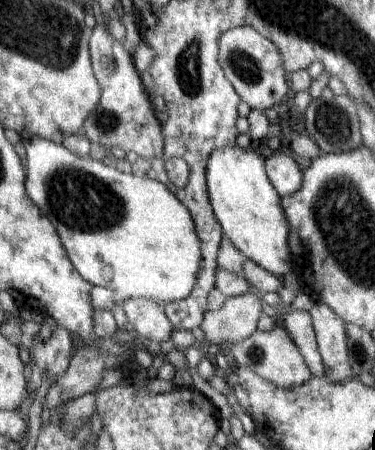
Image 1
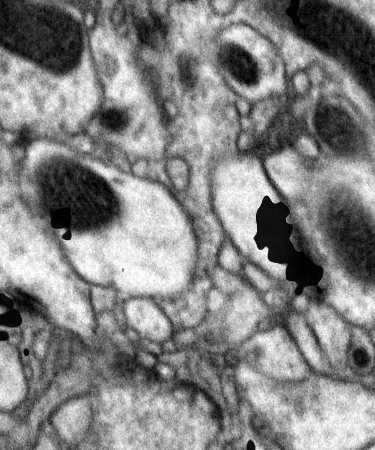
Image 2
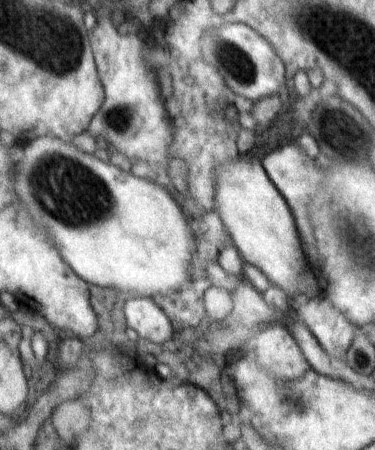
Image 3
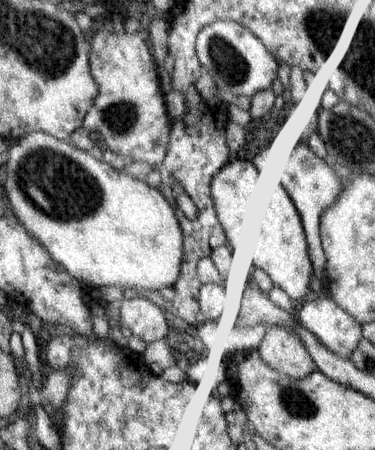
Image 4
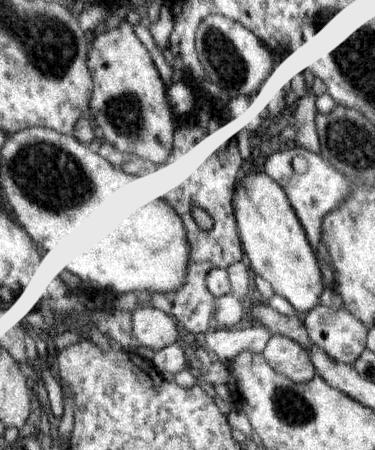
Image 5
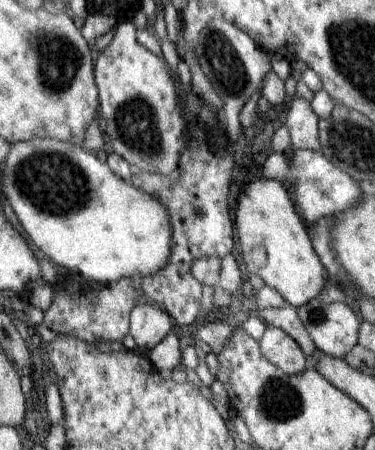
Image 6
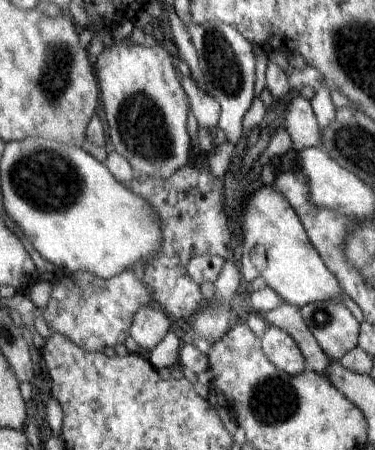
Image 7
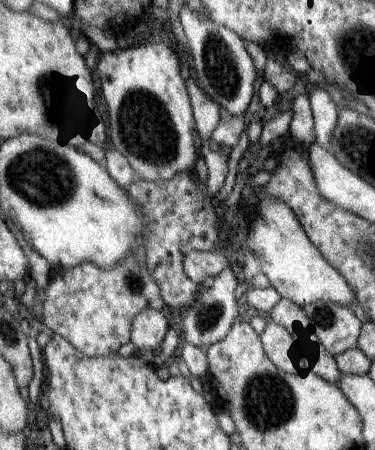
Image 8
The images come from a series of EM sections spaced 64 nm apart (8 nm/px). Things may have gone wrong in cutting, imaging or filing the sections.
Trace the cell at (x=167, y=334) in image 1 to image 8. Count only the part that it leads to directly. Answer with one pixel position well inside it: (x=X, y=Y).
(x=149, y=330)

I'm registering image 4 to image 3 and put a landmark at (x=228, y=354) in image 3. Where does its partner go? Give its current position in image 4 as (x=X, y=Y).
(x=232, y=355)

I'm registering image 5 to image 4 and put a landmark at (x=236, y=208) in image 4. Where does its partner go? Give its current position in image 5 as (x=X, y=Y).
(x=250, y=216)

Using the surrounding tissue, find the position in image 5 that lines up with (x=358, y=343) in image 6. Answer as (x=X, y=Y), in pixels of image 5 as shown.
(x=365, y=351)

